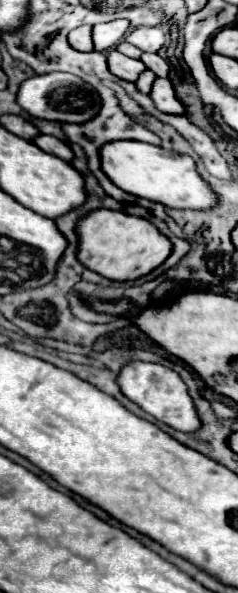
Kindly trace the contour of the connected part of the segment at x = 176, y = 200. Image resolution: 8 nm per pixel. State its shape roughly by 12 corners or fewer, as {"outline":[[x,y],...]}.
{"outline":[[118,140],[102,170],[138,198],[206,212],[218,194],[188,154]]}

